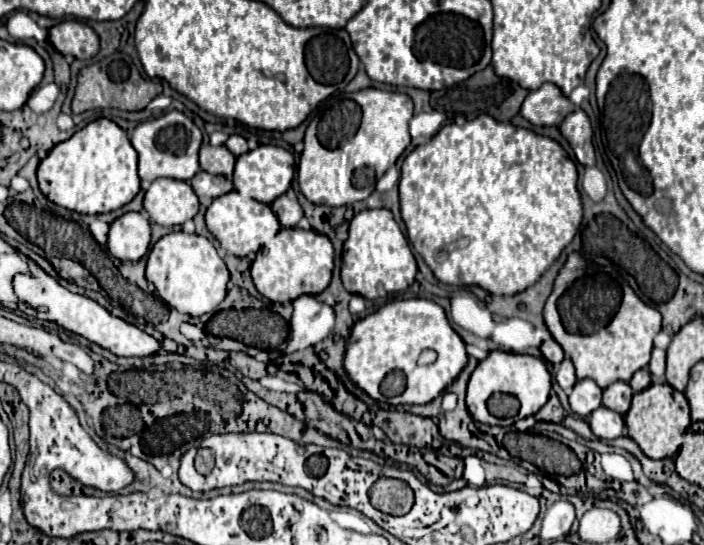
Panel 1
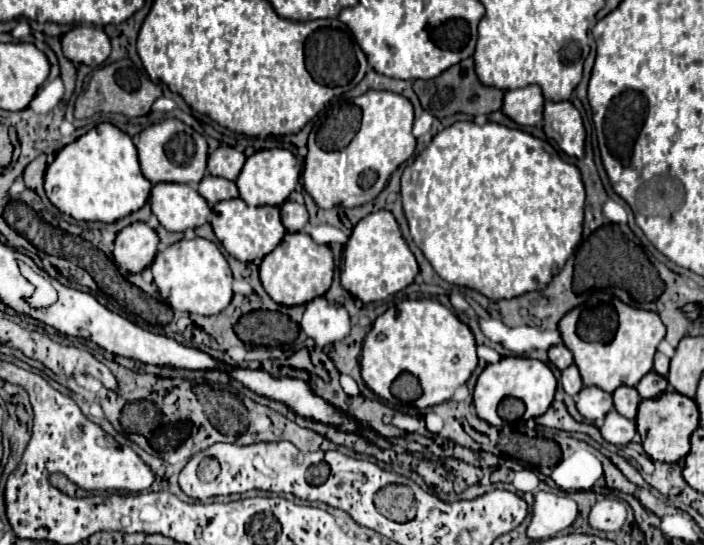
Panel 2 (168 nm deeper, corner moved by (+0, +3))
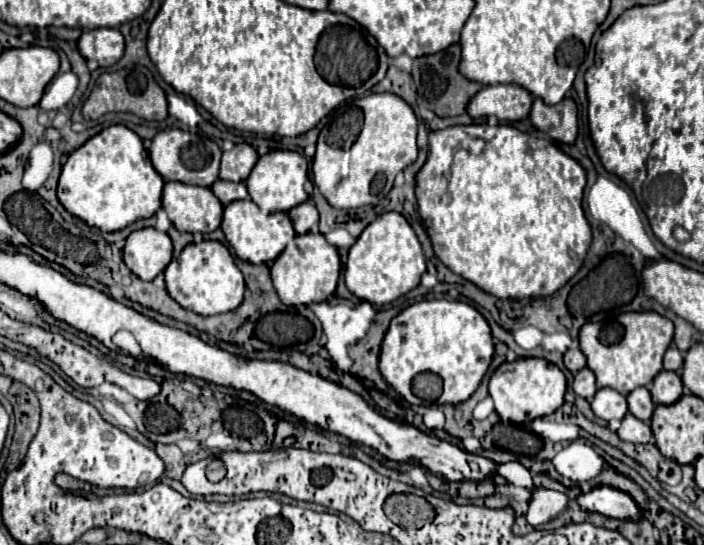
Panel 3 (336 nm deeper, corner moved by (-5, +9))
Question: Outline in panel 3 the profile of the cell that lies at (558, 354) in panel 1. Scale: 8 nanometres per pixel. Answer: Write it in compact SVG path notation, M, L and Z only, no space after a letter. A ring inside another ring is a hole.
M571 348L571 350L567 350L563 354L563 362L565 362L565 368L575 374L585 366L585 356L583 356L583 352L579 348Z

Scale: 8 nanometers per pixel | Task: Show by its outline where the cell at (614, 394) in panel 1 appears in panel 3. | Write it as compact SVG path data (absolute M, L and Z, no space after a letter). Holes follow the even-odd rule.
M635 388L633 392L629 392L627 396L627 404L629 404L629 412L633 416L637 416L643 422L649 422L655 410L655 404L651 400L651 394L647 388Z

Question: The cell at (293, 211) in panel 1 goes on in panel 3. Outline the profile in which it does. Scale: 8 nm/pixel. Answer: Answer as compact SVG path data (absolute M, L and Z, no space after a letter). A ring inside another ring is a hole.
M311 200L299 204L297 208L291 208L291 210L289 210L289 218L291 218L293 228L295 228L297 234L313 232L313 230L317 228L317 222L319 222L317 208L315 208L315 204L313 204Z

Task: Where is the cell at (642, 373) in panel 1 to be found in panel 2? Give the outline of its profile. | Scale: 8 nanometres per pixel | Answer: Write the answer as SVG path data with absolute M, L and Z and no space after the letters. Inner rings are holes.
M652 370L652 372L648 372L648 374L640 380L640 384L636 386L636 390L638 390L638 394L640 394L644 400L646 400L646 398L658 398L662 392L668 390L668 382L666 382L666 378L658 376L658 374Z

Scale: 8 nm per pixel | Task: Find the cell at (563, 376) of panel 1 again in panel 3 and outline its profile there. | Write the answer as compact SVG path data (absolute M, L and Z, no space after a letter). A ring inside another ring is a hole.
M583 368L581 372L575 374L575 380L573 380L573 392L583 396L585 400L591 400L597 392L597 386L595 386L595 374L589 370L589 368Z

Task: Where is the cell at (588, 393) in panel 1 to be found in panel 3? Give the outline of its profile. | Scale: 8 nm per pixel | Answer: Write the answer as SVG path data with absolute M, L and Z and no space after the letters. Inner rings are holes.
M599 388L591 400L591 410L597 418L621 420L627 414L627 400L619 392L613 392L613 388Z

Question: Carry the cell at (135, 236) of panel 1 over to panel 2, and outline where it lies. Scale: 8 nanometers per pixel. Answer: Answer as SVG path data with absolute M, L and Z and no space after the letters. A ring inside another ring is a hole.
M144 222L126 226L114 242L114 260L116 264L132 274L148 268L158 252L158 234Z

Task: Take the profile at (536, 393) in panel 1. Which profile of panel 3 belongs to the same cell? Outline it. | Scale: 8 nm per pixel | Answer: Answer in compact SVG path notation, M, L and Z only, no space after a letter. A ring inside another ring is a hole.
M517 358L515 362L505 362L489 378L489 396L495 402L495 412L502 422L513 424L523 424L539 416L553 414L563 404L565 390L565 374L545 358Z

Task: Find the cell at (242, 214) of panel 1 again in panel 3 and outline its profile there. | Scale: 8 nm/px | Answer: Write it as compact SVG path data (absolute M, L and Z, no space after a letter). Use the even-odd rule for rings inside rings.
M237 200L237 204L227 204L223 210L221 230L229 246L233 246L235 254L241 260L247 260L251 264L267 264L267 266L273 264L273 260L283 252L287 242L295 236L291 220L285 212L281 214L261 212L257 204L253 204L251 200Z

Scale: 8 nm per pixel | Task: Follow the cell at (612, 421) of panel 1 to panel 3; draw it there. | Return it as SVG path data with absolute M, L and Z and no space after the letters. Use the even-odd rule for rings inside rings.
M625 414L625 420L621 420L621 428L617 430L619 438L625 442L641 442L647 444L651 440L651 426L647 422L637 420L633 414Z

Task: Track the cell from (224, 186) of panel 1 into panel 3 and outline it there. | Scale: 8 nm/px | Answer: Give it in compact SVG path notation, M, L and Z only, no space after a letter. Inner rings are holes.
M217 180L217 184L213 184L211 192L223 202L223 204L229 204L233 200L245 200L249 198L247 194L247 188L245 188L245 182L227 182L227 180Z

